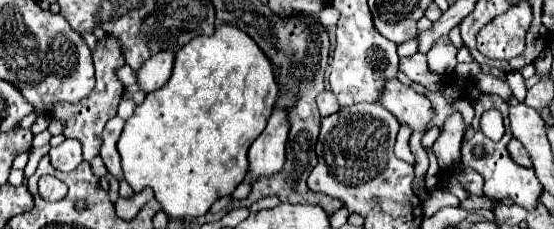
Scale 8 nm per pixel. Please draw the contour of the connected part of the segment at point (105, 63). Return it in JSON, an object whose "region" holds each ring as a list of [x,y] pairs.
{"region":[[[107,35],[104,39],[96,41],[96,47],[92,49],[92,59],[94,59],[94,67],[96,67],[96,87],[94,87],[94,91],[88,97],[84,97],[82,101],[72,103],[72,105],[70,103],[60,103],[60,105],[56,103],[54,105],[54,115],[50,111],[50,117],[60,119],[64,123],[62,135],[68,137],[68,139],[70,137],[78,139],[82,143],[82,153],[84,153],[86,161],[92,161],[92,157],[96,157],[100,153],[102,129],[104,129],[106,121],[116,115],[118,103],[122,99],[122,93],[124,93],[124,85],[116,77],[116,69],[126,63],[124,57],[122,57],[120,41],[114,35]]]}

